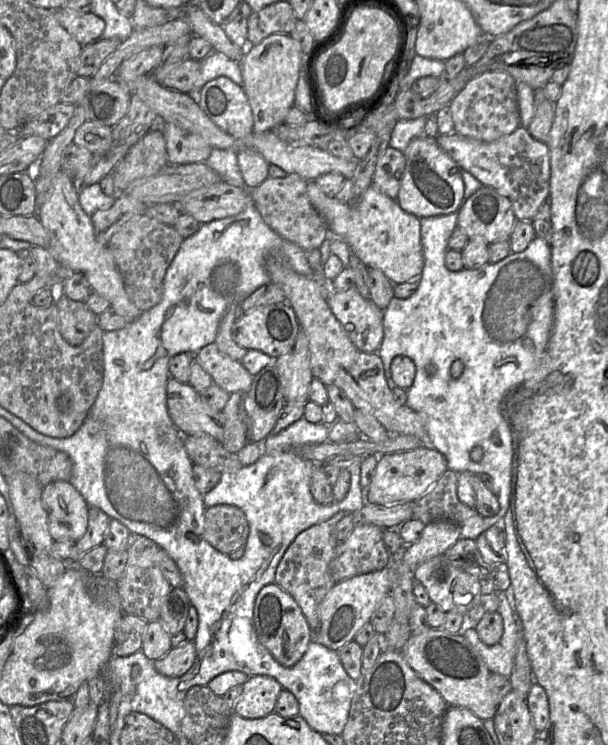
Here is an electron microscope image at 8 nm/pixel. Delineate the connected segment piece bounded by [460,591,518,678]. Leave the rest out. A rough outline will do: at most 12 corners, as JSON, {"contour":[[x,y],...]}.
{"contour":[[495,592],[504,624],[499,642],[487,646],[474,628],[463,635],[491,673],[509,678],[518,645],[515,599]]}

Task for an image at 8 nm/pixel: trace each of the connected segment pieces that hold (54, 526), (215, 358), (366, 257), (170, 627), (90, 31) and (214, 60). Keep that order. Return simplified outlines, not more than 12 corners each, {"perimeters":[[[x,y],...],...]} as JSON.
{"perimeters":[[[69,481],[44,486],[54,541],[84,536],[90,506]],[[215,343],[194,361],[229,394],[247,392],[253,375]],[[307,182],[331,235],[394,285],[420,279],[420,218],[374,183],[356,203]],[[173,588],[158,620],[171,636],[183,631],[191,605]],[[51,11],[82,46],[97,41],[105,21],[92,12]],[[213,51],[200,62],[191,95],[225,76],[243,88],[240,63]]]}

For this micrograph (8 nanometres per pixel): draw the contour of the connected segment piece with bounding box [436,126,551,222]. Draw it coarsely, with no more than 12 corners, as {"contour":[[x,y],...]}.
{"contour":[[519,126],[492,142],[436,141],[532,222],[548,202],[549,147]]}

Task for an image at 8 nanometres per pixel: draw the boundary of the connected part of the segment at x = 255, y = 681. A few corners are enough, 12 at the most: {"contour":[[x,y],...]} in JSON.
{"contour":[[255,675],[233,712],[246,719],[275,712],[281,684]]}

